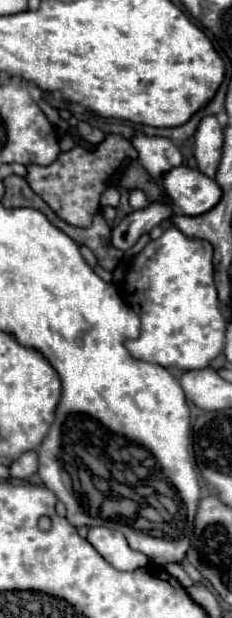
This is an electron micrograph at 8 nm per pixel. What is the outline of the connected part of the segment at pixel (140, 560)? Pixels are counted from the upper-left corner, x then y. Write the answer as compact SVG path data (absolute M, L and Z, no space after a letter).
M104 526L90 528L88 542L116 570L136 570L136 568L142 568L150 562L142 552L134 552L128 546L126 536L122 536L122 532L112 530L112 528L104 528Z

